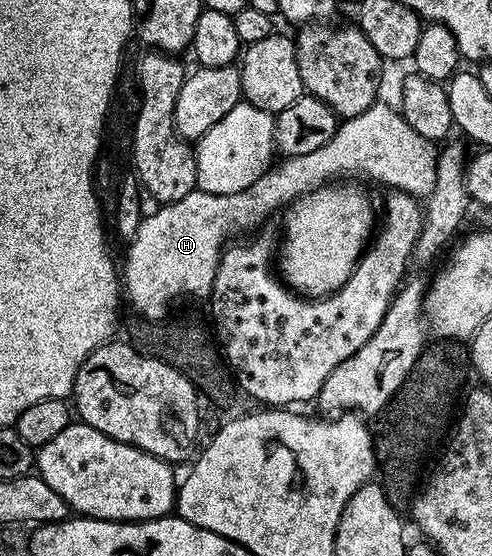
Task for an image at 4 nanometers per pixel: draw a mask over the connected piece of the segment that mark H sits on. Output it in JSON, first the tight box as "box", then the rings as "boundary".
{"box":[122,102,439,320],"boundary":[[[375,102],[364,110],[364,114],[342,120],[336,134],[332,134],[324,146],[309,154],[287,156],[271,164],[248,190],[240,190],[237,194],[208,194],[195,190],[176,202],[163,204],[151,218],[142,219],[137,234],[129,243],[130,250],[122,269],[124,296],[134,314],[143,319],[160,320],[167,315],[166,307],[181,296],[209,297],[227,245],[262,226],[257,224],[264,223],[277,208],[285,209],[313,188],[362,175],[378,184],[387,184],[387,189],[396,192],[430,197],[436,186],[438,166],[439,149],[435,141],[420,138],[395,105],[393,108],[382,103]]]}

